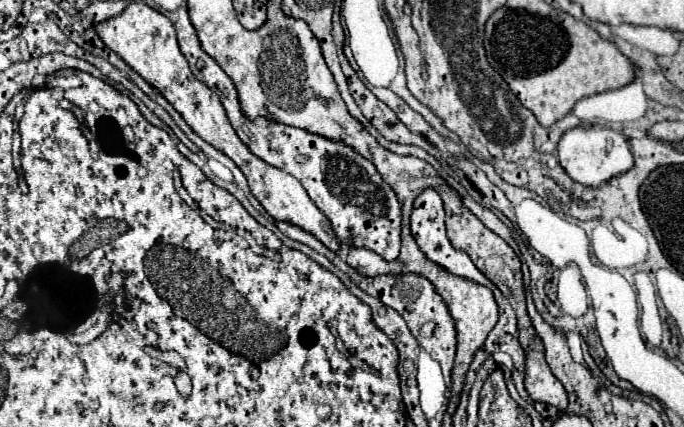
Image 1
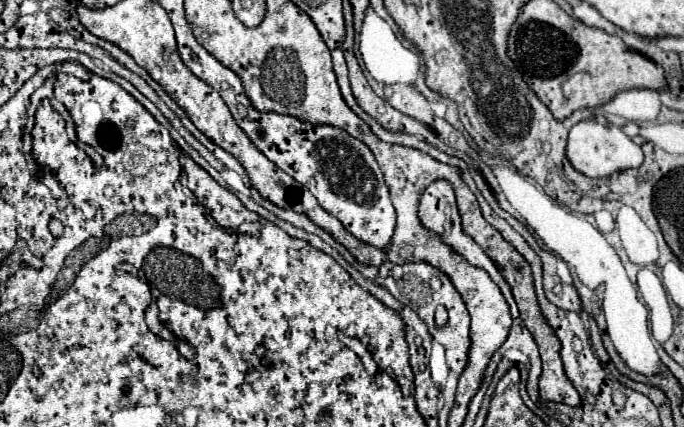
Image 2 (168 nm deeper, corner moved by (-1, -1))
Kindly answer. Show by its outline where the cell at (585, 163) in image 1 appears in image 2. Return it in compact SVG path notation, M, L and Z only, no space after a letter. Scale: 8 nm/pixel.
M584 119L570 129L566 157L570 159L576 171L588 177L610 177L616 171L640 167L644 159L640 145L636 145L620 127L598 119Z

